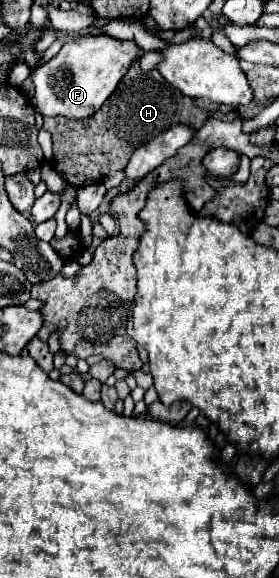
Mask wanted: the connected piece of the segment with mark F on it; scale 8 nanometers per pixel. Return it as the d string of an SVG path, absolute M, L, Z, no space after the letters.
M82 35L66 41L60 53L34 71L36 109L42 115L64 115L70 119L84 119L98 111L114 93L120 79L144 55L134 41L114 39L110 35Z

